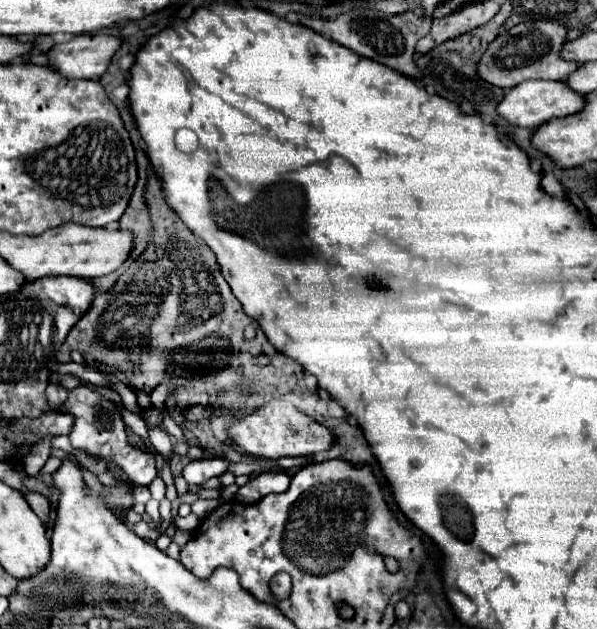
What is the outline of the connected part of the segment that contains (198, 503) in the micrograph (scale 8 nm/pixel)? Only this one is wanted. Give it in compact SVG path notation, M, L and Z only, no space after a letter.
M198 499L191 505L191 511L198 517L204 518L219 504L217 499Z

